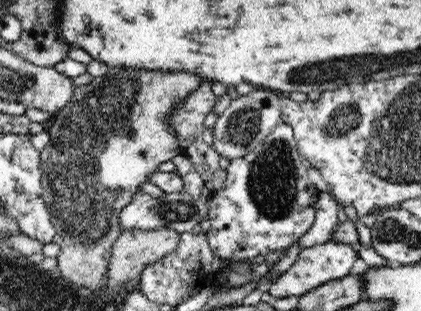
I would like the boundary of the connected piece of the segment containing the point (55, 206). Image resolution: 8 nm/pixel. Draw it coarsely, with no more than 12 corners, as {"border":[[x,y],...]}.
{"border":[[109,68],[43,123],[62,277],[106,295],[120,211],[181,154],[192,72]]}

